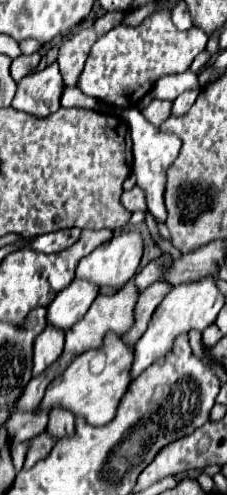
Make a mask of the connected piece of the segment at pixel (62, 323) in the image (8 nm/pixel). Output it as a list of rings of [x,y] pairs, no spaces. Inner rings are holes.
[[[73,280],[55,300],[47,306],[47,324],[59,330],[69,330],[77,324],[93,304],[99,288],[87,280]]]

